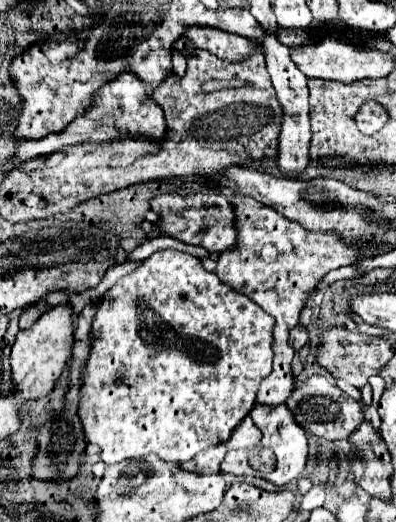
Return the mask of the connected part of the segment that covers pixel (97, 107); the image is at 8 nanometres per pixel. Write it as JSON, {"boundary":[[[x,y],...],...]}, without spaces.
{"boundary":[[[121,71],[115,75],[115,79],[103,83],[99,91],[95,91],[91,107],[85,115],[73,119],[61,133],[51,133],[37,143],[41,143],[41,155],[47,155],[51,151],[57,151],[63,145],[75,145],[83,139],[91,139],[95,143],[115,139],[119,135],[163,135],[165,131],[165,117],[163,109],[145,93],[145,83],[133,75],[133,71]]]}

